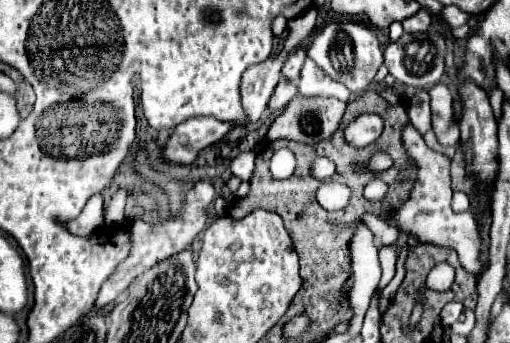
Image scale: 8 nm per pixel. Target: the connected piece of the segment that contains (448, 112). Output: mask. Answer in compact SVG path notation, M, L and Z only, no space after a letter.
M438 83L430 91L430 107L432 107L432 129L436 139L444 147L454 147L460 141L460 131L456 123L456 107L452 91Z

